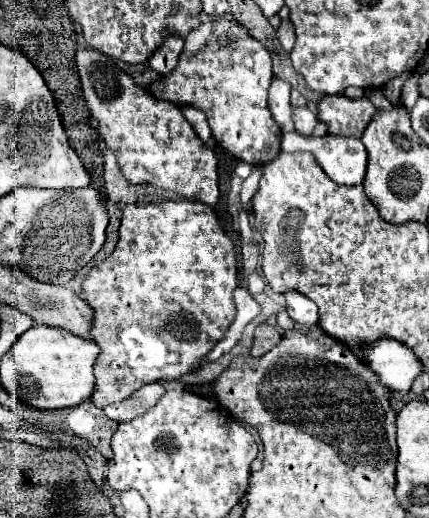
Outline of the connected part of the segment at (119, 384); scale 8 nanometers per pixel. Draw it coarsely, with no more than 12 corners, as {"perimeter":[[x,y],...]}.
{"perimeter":[[128,205],[82,283],[96,407],[196,371],[236,317],[210,205]]}

